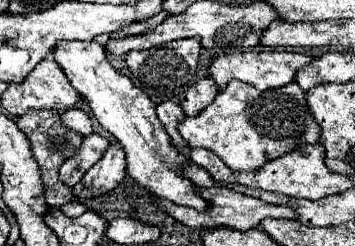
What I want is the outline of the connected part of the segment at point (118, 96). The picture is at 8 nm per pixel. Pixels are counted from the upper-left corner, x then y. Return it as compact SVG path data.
M57 42L53 56L67 74L71 86L89 102L91 112L95 114L99 124L109 130L123 146L127 174L155 196L167 198L173 204L205 210L207 202L203 202L203 198L195 194L195 184L179 176L179 170L181 166L185 166L187 156L175 150L175 146L169 142L169 136L155 114L155 104L147 94L135 88L127 76L115 72L115 68L105 60L105 48L97 42Z

